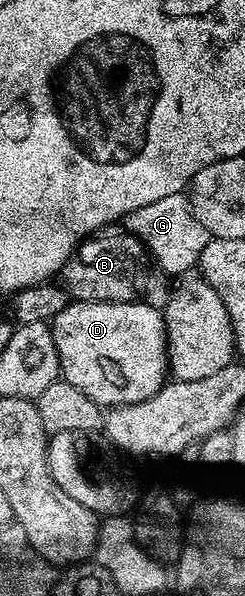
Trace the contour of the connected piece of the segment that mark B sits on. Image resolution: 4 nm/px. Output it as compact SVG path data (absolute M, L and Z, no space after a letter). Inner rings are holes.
M125 230L109 232L83 240L62 267L60 284L65 288L67 297L97 304L129 304L139 295L140 277L144 272L142 244Z

